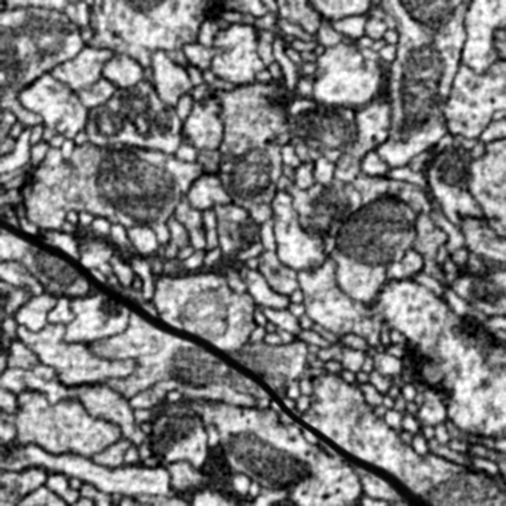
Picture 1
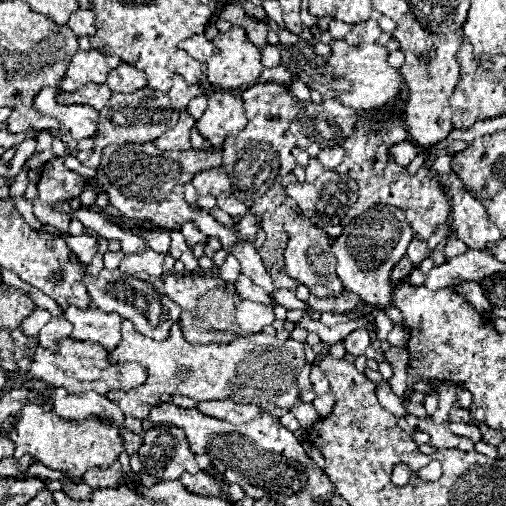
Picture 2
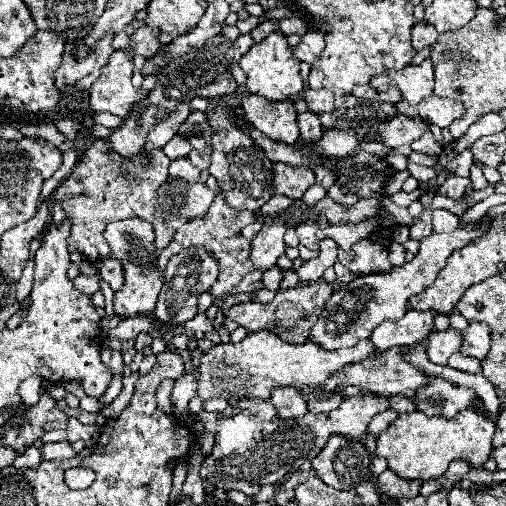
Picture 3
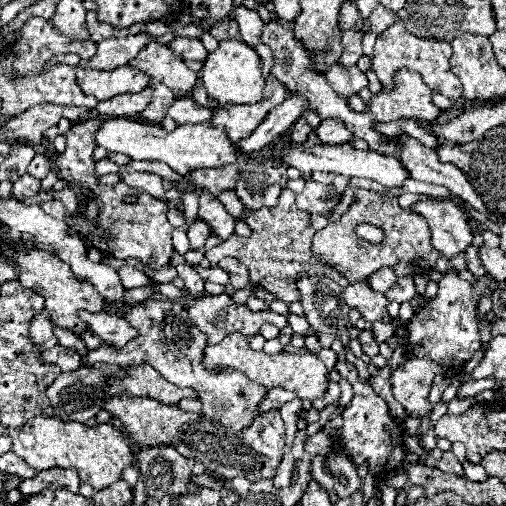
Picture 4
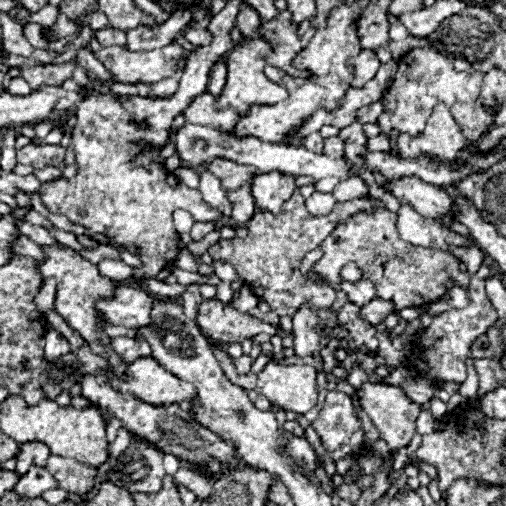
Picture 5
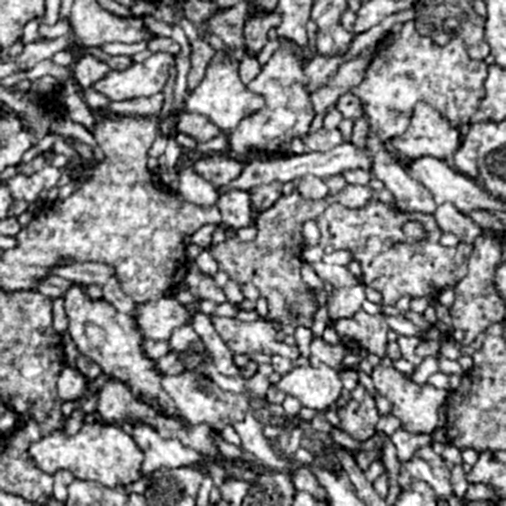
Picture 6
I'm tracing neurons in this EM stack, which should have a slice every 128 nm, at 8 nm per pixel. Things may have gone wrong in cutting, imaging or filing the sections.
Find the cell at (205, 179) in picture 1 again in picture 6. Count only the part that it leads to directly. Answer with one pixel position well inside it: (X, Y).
(219, 170)

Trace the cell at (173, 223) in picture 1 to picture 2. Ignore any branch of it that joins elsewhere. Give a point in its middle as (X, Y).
(193, 235)

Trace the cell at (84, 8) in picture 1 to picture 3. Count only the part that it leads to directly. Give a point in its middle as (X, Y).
(423, 35)

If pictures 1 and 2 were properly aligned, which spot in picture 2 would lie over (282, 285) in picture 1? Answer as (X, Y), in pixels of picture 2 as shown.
(287, 278)

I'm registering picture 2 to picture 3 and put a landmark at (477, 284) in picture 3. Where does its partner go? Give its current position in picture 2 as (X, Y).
(28, 284)

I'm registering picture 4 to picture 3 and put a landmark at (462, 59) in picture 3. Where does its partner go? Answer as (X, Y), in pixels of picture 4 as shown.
(43, 59)

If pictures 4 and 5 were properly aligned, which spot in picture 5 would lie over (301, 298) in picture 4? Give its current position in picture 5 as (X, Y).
(295, 304)

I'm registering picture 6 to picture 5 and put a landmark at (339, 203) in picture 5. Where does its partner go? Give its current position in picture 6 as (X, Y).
(332, 192)

